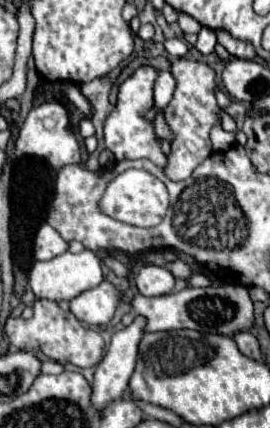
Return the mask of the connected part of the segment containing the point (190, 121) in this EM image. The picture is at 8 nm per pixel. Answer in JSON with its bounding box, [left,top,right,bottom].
[164,59,237,181]

